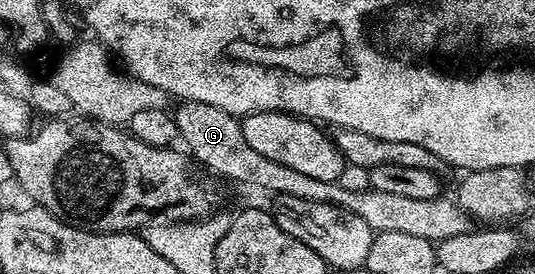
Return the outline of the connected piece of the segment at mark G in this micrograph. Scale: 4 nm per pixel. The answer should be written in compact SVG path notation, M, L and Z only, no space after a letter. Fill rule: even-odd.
M189 100L175 106L177 108L174 108L174 115L182 144L185 144L183 147L197 161L200 159L213 172L213 177L221 176L222 179L233 180L236 184L249 184L250 187L261 188L264 192L276 192L277 197L304 196L307 200L333 204L342 210L350 210L350 214L358 214L358 218L362 218L362 222L366 222L366 226L370 226L373 233L415 234L418 238L439 242L473 231L472 217L460 209L455 199L420 200L405 198L399 194L382 194L382 190L374 190L372 187L366 190L345 190L339 182L318 182L318 178L309 178L298 170L290 170L290 166L282 166L282 162L274 162L271 158L258 154L258 150L253 150L247 144L240 120L226 114L226 110Z

